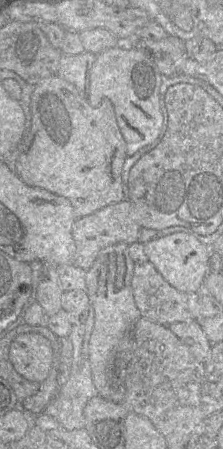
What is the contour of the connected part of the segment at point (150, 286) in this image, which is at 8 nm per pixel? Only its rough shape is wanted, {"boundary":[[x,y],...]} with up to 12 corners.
{"boundary":[[149,261],[135,263],[141,317],[162,325],[199,319],[199,293],[170,285]]}

